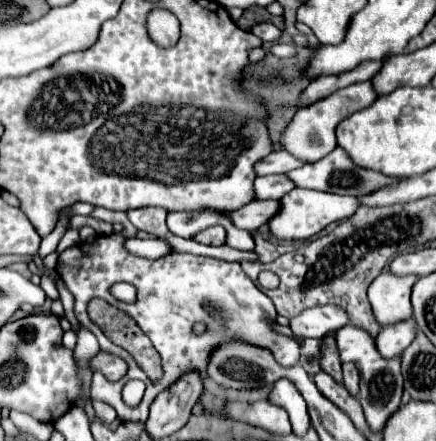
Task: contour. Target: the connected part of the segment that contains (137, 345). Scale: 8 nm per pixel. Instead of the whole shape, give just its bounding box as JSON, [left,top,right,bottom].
[89,299,163,383]

